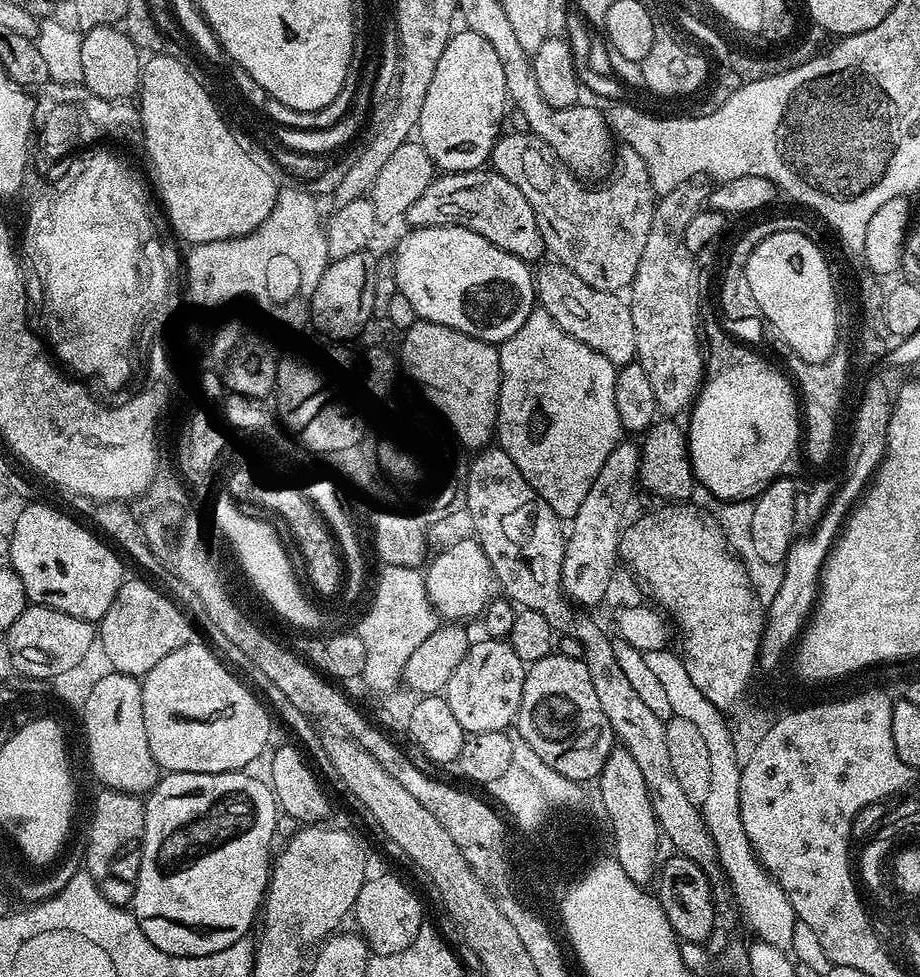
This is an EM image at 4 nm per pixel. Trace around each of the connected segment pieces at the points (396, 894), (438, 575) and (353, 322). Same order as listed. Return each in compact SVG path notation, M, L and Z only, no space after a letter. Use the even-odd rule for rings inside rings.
M395 874L382 878L365 879L362 890L358 890L354 917L359 935L368 941L369 949L375 955L398 954L406 950L418 938L421 928L425 927L424 904L416 897L416 892Z
M471 538L437 551L431 557L427 568L428 572L423 573L425 590L428 591L433 608L443 619L444 616L448 619L445 621L468 622L464 620L472 620L475 616L476 619L483 617L489 601L494 596L494 577L480 543Z
M364 252L346 254L342 258L332 260L318 282L318 290L314 290L312 310L313 321L317 320L328 332L337 332L337 337L348 338L356 331L364 330L368 321L373 319L375 278L373 265L368 265Z

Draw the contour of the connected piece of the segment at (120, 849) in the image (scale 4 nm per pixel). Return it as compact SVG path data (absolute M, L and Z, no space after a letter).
M101 787L96 796L96 809L88 824L88 845L84 848L83 867L92 873L100 885L100 893L111 902L121 906L132 903L136 889L138 853L144 838L146 814L144 800L135 792L119 792L113 788Z

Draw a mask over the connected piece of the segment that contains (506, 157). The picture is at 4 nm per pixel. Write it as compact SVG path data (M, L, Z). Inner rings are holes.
M527 130L512 132L509 136L508 133L501 135L492 147L490 161L490 168L518 186L530 202L537 216L545 249L596 290L616 293L623 293L631 285L634 274L638 274L638 262L642 262L642 249L646 246L646 237L650 235L650 222L654 222L658 199L646 162L632 148L621 148L621 152L619 149L614 156L614 171L603 182L597 183L600 184L597 188L591 188L588 185L591 183L570 171L547 142Z

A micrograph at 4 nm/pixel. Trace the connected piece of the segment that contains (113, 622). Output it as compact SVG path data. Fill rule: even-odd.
M125 579L120 585L110 610L98 622L98 648L104 651L111 671L143 678L166 654L193 643L192 624L180 613L172 600L167 600L144 580Z

